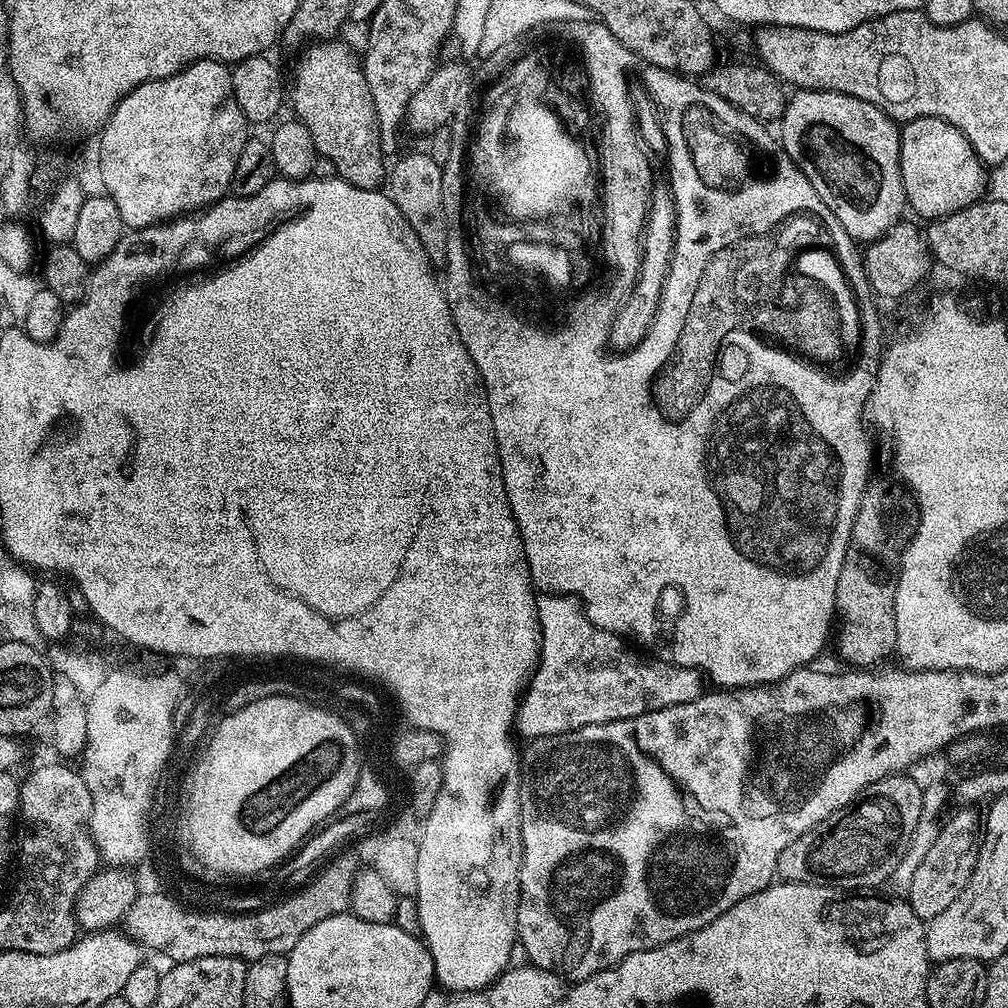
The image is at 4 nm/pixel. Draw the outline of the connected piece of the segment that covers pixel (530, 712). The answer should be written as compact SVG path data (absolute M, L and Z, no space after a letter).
M540 594L536 609L540 619L540 663L518 704L515 727L519 735L561 736L591 724L625 720L694 702L702 695L702 676L697 669L641 654L621 637L594 626L579 600Z

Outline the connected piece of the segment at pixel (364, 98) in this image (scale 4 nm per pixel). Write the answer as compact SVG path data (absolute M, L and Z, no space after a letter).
M318 42L304 50L306 51L304 57L301 58L300 65L296 68L296 81L294 81L293 84L291 82L290 84L290 104L292 100L293 106L296 107L296 112L294 112L295 119L304 124L306 130L310 130L310 138L314 138L314 146L316 147L317 153L327 161L333 173L335 173L343 183L352 185L353 189L376 190L385 183L386 163L384 164L385 149L380 142L380 123L376 117L376 111L374 110L374 102L372 101L372 95L370 94L370 86L364 77L364 70L361 61L358 59L357 53L355 56L346 45L336 43L337 42Z

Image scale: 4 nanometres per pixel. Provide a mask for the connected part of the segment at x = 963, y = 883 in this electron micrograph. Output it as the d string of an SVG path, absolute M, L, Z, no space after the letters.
M964 806L956 811L960 812L954 813L952 817L949 815L941 823L938 838L934 838L934 846L930 846L926 858L922 858L914 873L914 882L906 890L906 899L912 905L914 914L918 914L918 918L925 922L942 914L942 910L946 910L946 906L950 906L950 902L954 902L954 898L966 890L980 856L978 837L982 832L981 813L979 816L977 809L972 806Z

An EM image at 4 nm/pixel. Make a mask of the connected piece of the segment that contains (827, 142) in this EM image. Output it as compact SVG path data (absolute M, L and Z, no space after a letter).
M800 90L795 95L796 97L793 95L789 99L787 106L784 107L784 115L778 121L778 127L780 127L778 139L782 147L786 150L786 154L795 162L798 170L802 170L802 174L806 174L806 178L810 178L810 186L814 186L814 190L818 190L818 198L822 198L822 202L826 202L826 206L832 212L831 219L839 225L843 235L851 236L857 242L871 242L877 240L880 236L884 236L886 230L893 228L901 217L903 217L900 215L906 212L904 183L902 182L902 174L900 173L900 128L897 121L891 120L885 112L878 110L878 106L874 106L870 102L862 102L862 98L854 98L841 92Z

